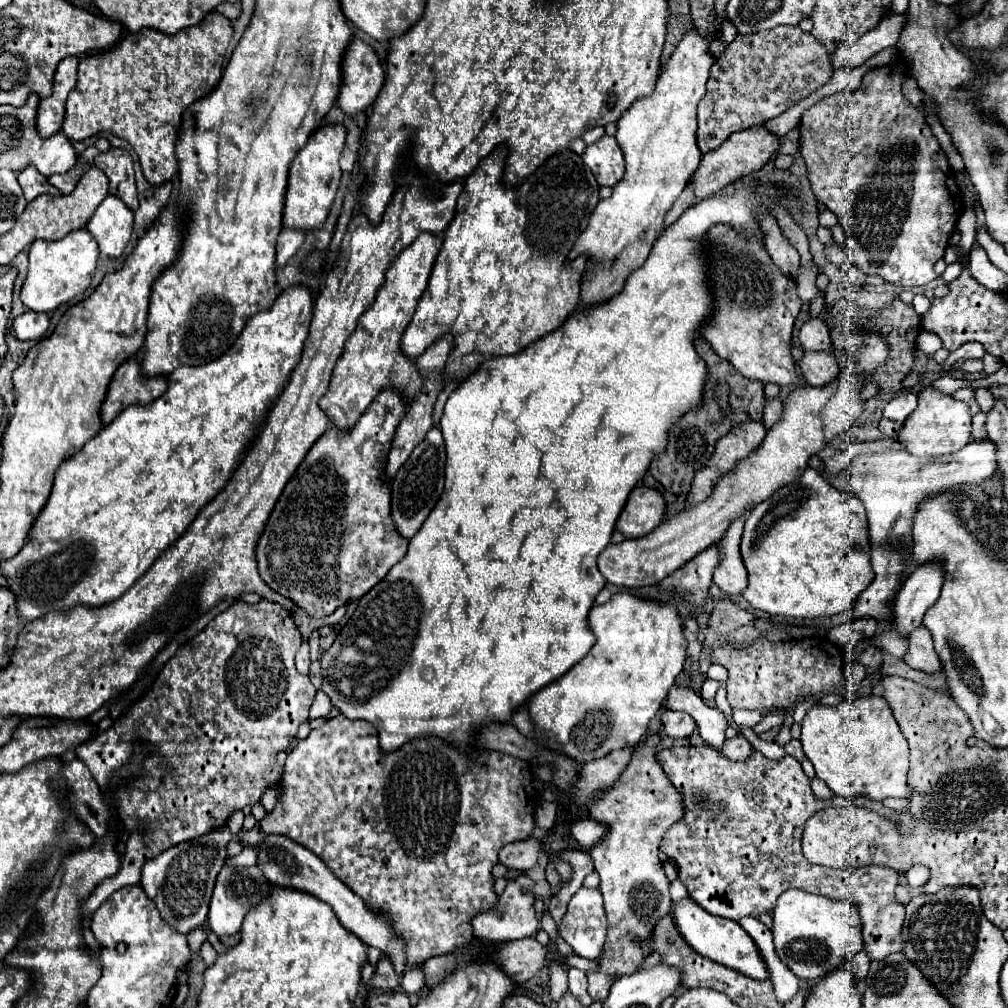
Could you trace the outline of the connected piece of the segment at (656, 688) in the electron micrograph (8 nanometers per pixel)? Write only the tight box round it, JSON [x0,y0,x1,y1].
[528,592,688,762]

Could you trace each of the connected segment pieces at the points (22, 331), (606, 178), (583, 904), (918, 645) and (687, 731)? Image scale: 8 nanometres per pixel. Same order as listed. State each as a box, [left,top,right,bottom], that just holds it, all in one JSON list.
[[14,312,48,340],[582,136,626,186],[560,886,606,960],[904,626,942,674],[660,710,696,738]]

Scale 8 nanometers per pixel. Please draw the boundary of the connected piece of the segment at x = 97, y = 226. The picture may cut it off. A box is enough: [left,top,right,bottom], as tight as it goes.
[86,194,132,258]

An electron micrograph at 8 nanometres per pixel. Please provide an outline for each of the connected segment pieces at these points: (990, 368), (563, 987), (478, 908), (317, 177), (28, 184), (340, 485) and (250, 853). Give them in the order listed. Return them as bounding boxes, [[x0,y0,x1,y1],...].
[[966,352,1003,381],[547,962,568,1002],[258,716,538,970],[284,124,346,228],[18,166,46,202],[256,388,408,618],[228,846,258,866]]

